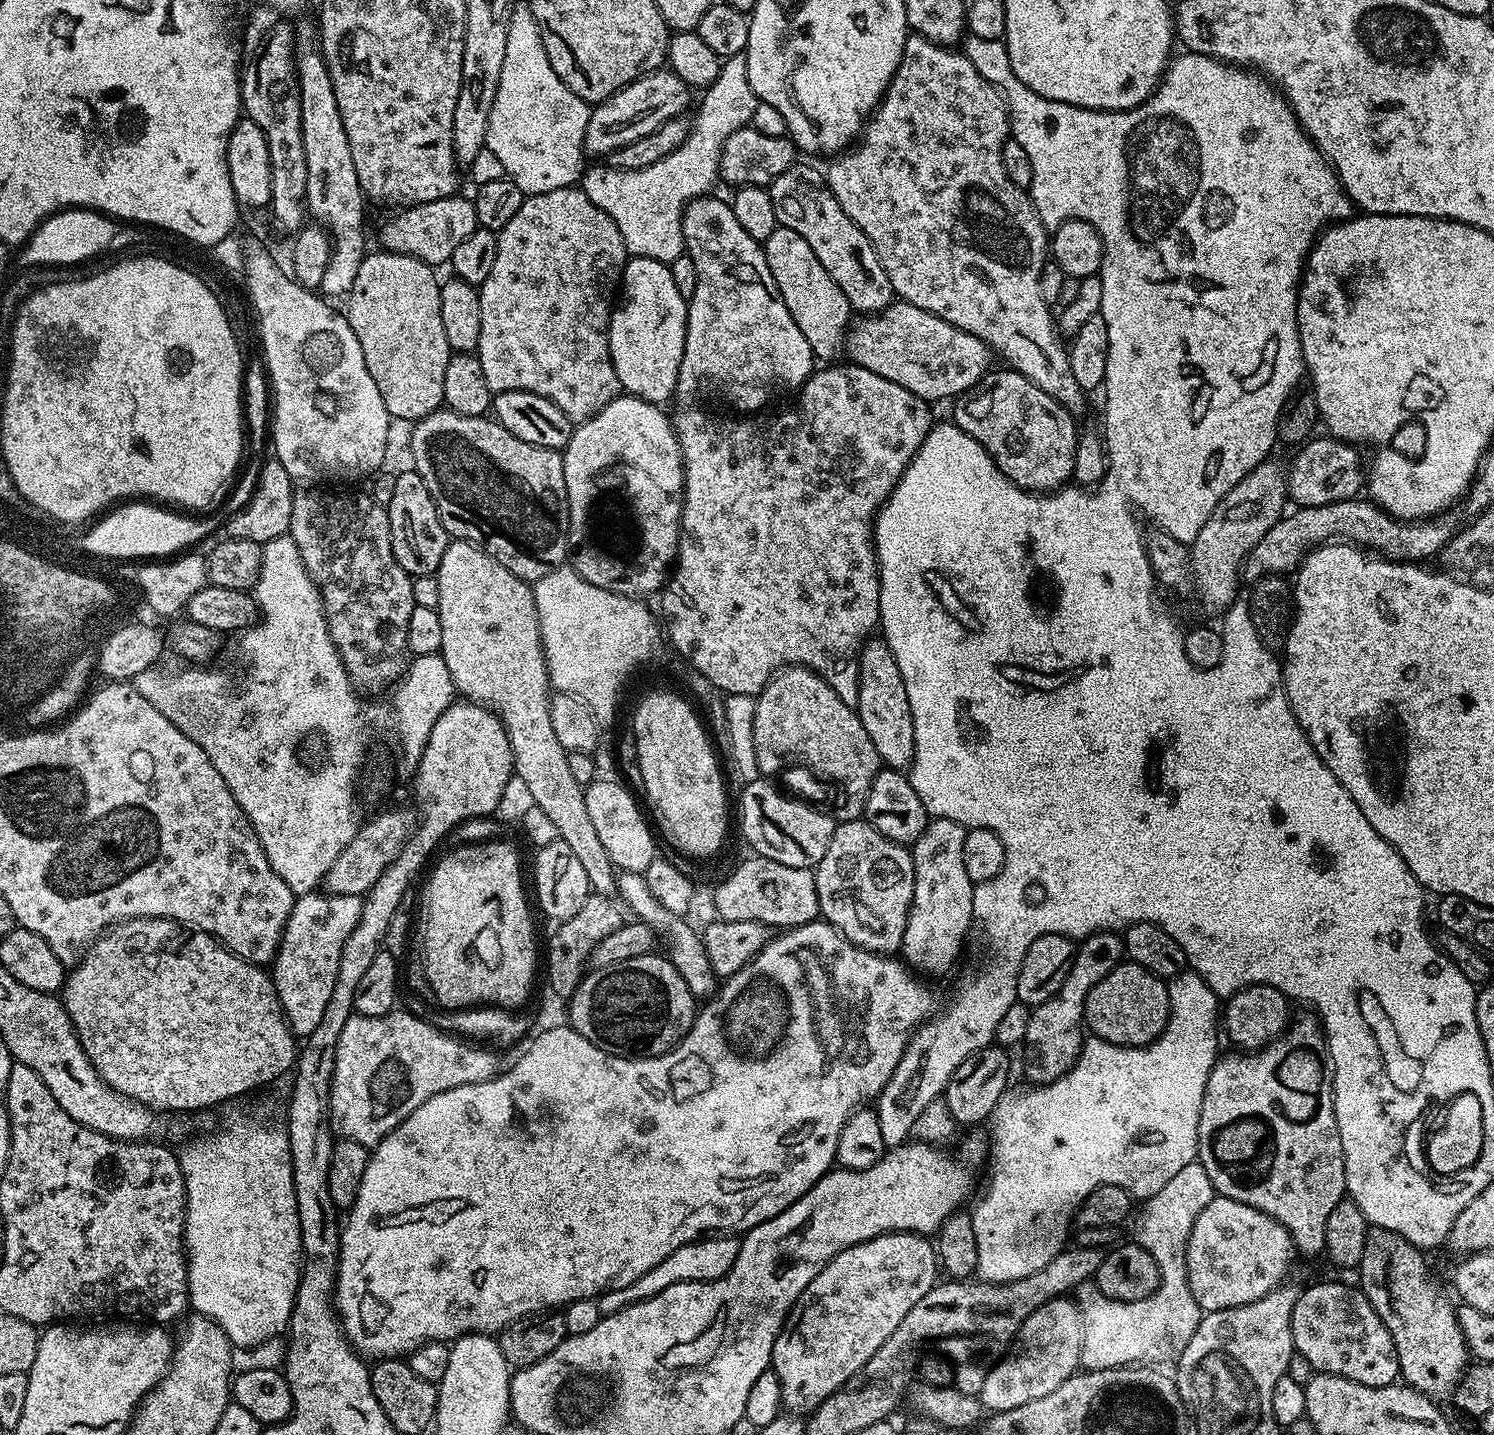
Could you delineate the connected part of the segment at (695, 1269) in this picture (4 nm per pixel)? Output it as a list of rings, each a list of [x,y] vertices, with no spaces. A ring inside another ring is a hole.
[[[720,1234],[715,1238],[692,1240],[686,1246],[678,1246],[674,1254],[662,1258],[654,1270],[646,1270],[638,1282],[630,1282],[630,1286],[622,1286],[622,1290],[610,1290],[599,1297],[601,1313],[617,1312],[631,1304],[650,1299],[654,1294],[666,1290],[666,1286],[674,1286],[678,1282],[698,1282],[699,1280],[717,1280],[722,1278],[734,1266],[736,1255],[740,1249],[740,1240],[732,1234]]]

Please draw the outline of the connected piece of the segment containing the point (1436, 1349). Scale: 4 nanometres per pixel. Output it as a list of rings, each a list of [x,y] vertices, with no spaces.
[[[1369,1227],[1366,1247],[1362,1249],[1362,1262],[1358,1265],[1358,1287],[1382,1318],[1386,1330],[1390,1330],[1390,1338],[1394,1338],[1394,1350],[1398,1354],[1398,1366],[1403,1383],[1424,1396],[1432,1397],[1433,1401],[1444,1402],[1447,1396],[1449,1399],[1455,1393],[1456,1385],[1469,1367],[1470,1357],[1466,1342],[1462,1338],[1462,1330],[1456,1321],[1456,1308],[1436,1289],[1436,1284],[1428,1273],[1428,1264],[1424,1261],[1424,1256],[1425,1253],[1406,1242],[1406,1238],[1385,1228]]]

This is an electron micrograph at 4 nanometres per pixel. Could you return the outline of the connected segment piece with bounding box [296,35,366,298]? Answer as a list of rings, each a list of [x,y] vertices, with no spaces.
[[[301,35],[296,53],[296,77],[300,87],[302,106],[302,142],[306,150],[306,198],[304,203],[311,219],[330,233],[332,253],[326,262],[326,274],[322,274],[319,291],[325,297],[347,297],[366,255],[364,248],[364,204],[366,197],[354,170],[354,158],[350,154],[350,142],[346,138],[346,126],[342,126],[342,114],[338,110],[338,98],[334,98],[334,86],[330,82],[330,70],[320,53],[317,41]]]

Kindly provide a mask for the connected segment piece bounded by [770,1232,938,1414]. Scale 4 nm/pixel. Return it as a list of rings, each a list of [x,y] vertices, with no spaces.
[[[888,1232],[838,1253],[802,1290],[774,1342],[770,1370],[780,1383],[781,1405],[792,1414],[813,1413],[824,1399],[862,1370],[902,1318],[937,1285],[936,1272],[938,1257],[933,1241],[918,1232]]]

